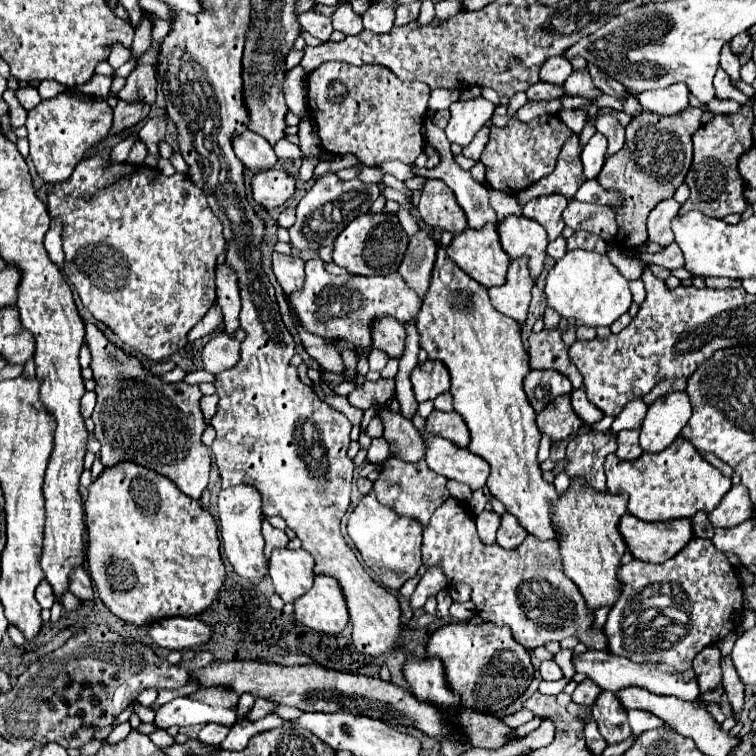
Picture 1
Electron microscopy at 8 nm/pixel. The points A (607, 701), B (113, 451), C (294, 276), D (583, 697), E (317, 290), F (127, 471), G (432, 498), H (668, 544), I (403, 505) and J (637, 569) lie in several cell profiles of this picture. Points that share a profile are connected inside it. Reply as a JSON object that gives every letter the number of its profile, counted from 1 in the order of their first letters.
{"A":1,"B":2,"C":3,"D":4,"E":5,"F":6,"G":7,"H":8,"I":7,"J":9}

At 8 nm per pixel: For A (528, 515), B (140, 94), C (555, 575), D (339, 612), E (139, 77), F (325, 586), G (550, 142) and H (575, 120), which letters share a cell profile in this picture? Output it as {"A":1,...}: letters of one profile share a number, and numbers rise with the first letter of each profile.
{"A":1,"B":2,"C":3,"D":4,"E":2,"F":4,"G":5,"H":6}

